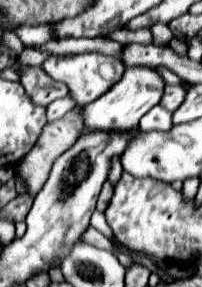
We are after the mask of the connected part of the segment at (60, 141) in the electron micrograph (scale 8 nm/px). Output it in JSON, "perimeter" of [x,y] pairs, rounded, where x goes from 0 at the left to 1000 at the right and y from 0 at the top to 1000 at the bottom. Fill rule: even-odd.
{"perimeter":[[[376,366],[307,415],[238,429],[178,491],[178,512],[158,512],[158,526],[109,554],[89,603],[119,624],[149,679],[178,679],[178,666],[218,652],[277,547],[356,512],[356,498],[416,463],[416,408],[396,387],[406,373]]]}

